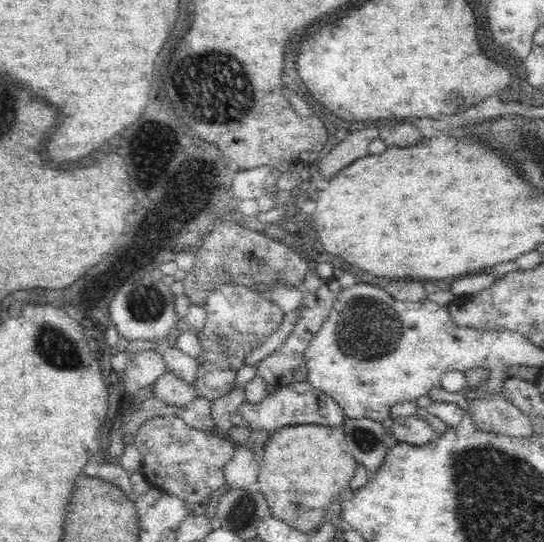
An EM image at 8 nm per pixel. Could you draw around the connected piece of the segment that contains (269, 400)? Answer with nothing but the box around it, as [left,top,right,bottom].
[238,381,345,433]

